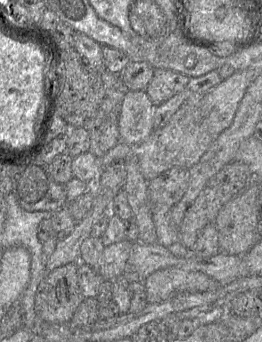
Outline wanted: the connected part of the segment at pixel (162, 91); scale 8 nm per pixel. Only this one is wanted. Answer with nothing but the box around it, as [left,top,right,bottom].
[145,69,190,106]

